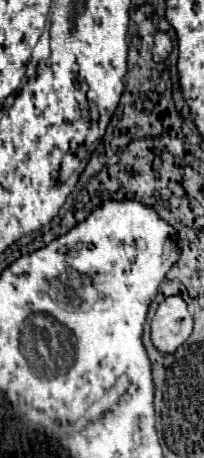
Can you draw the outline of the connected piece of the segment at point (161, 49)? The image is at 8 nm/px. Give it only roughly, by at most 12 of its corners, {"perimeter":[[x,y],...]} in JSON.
{"perimeter":[[166,33],[154,35],[154,61],[162,61],[172,51],[172,41]]}

